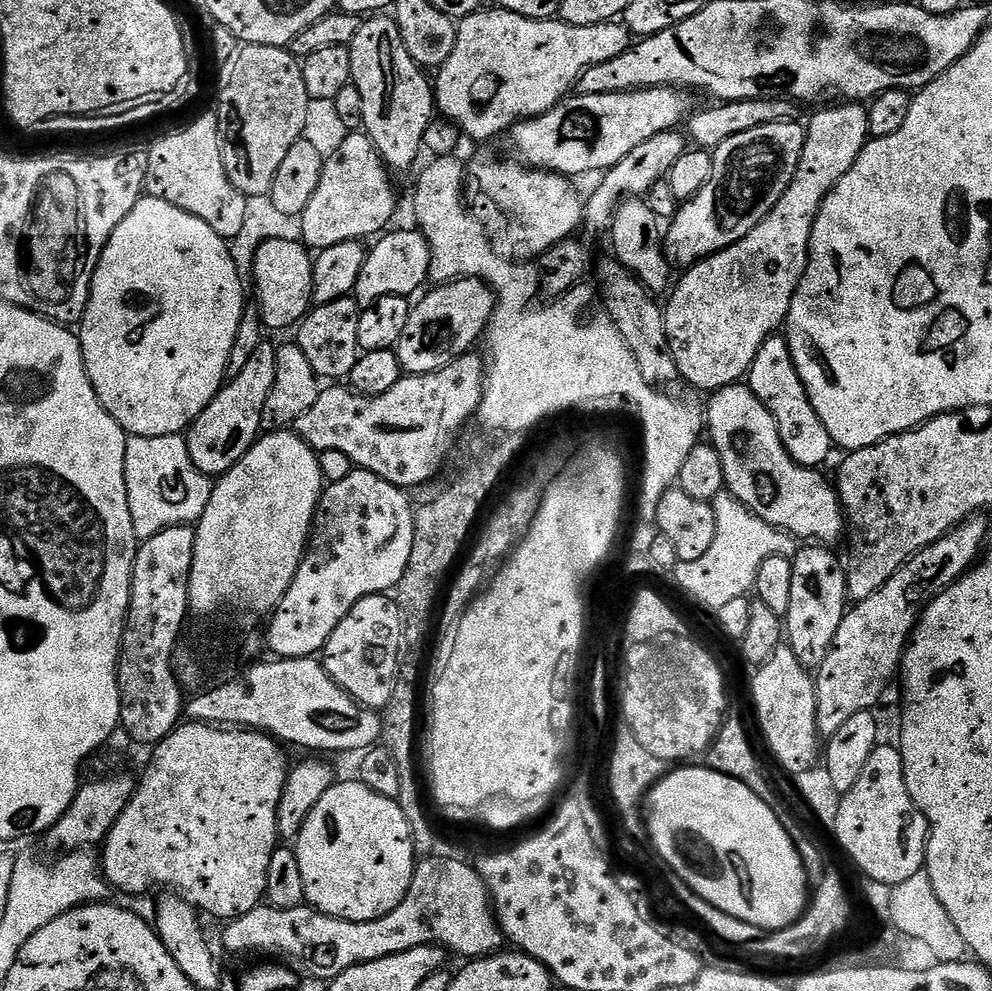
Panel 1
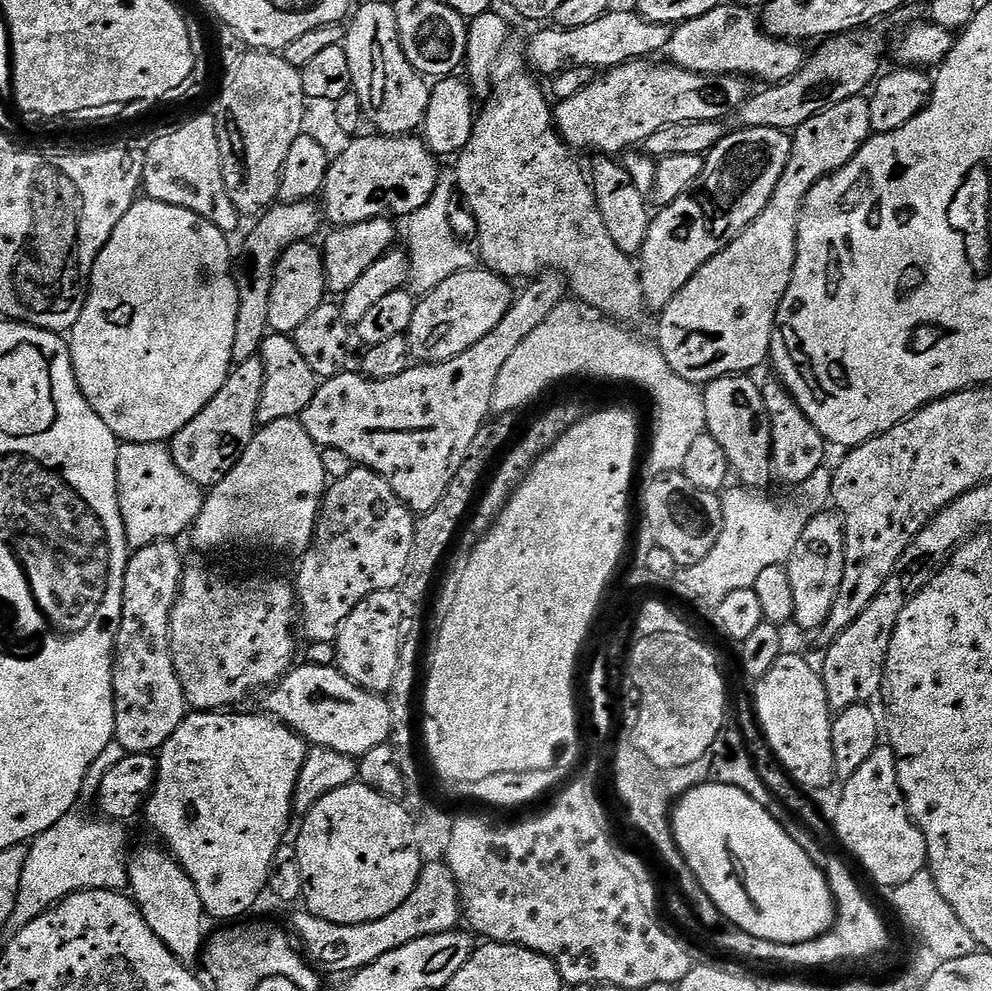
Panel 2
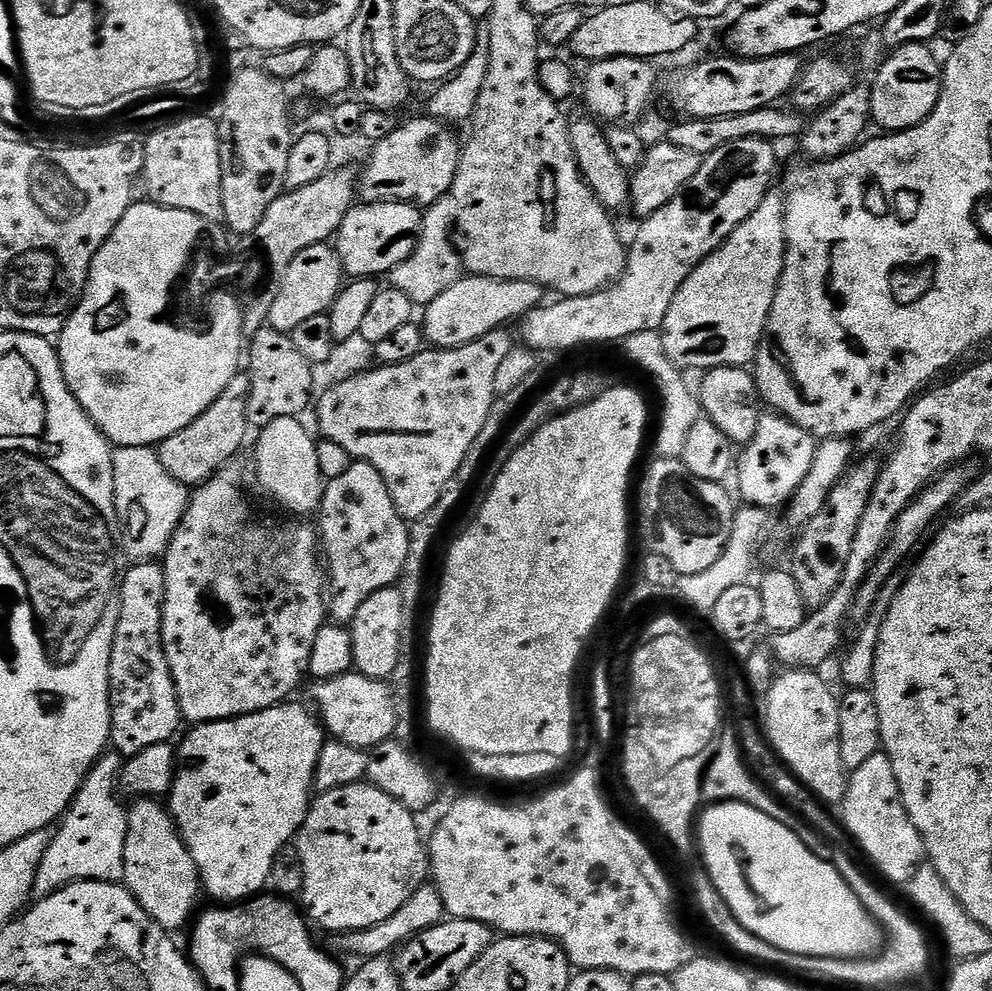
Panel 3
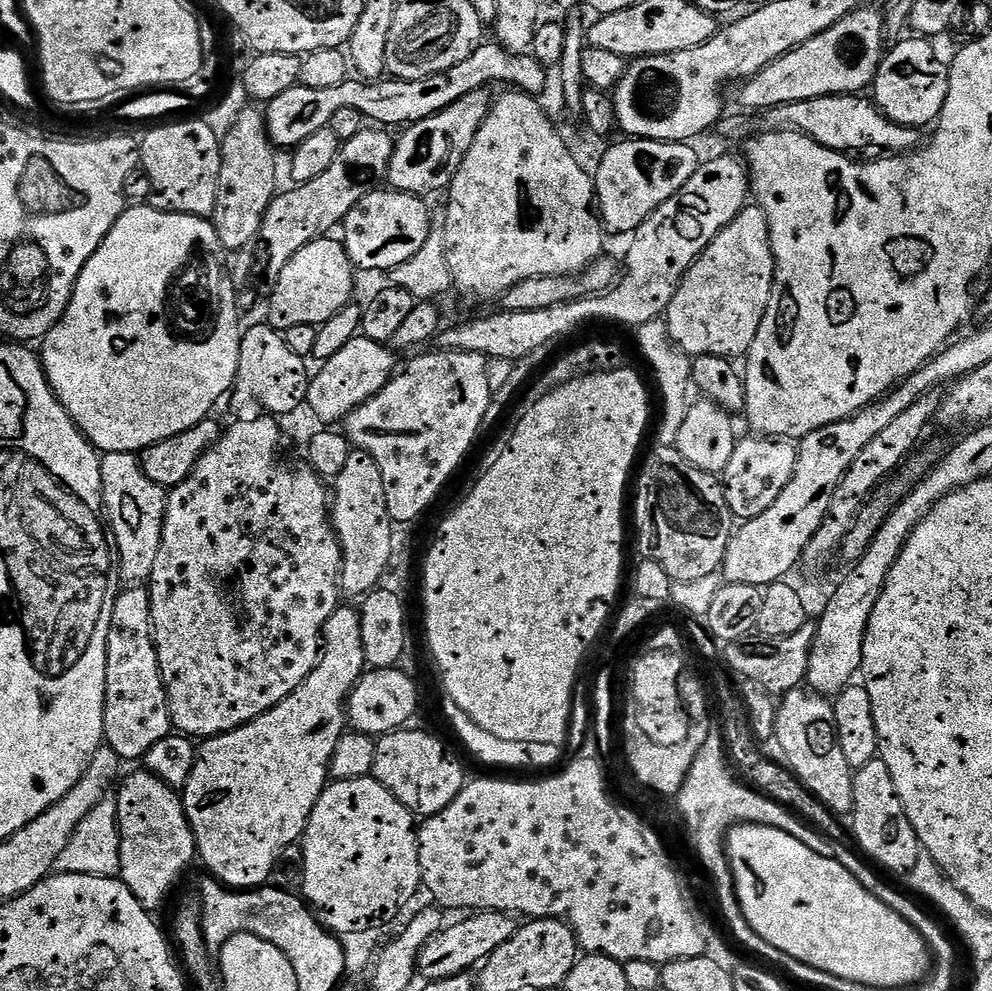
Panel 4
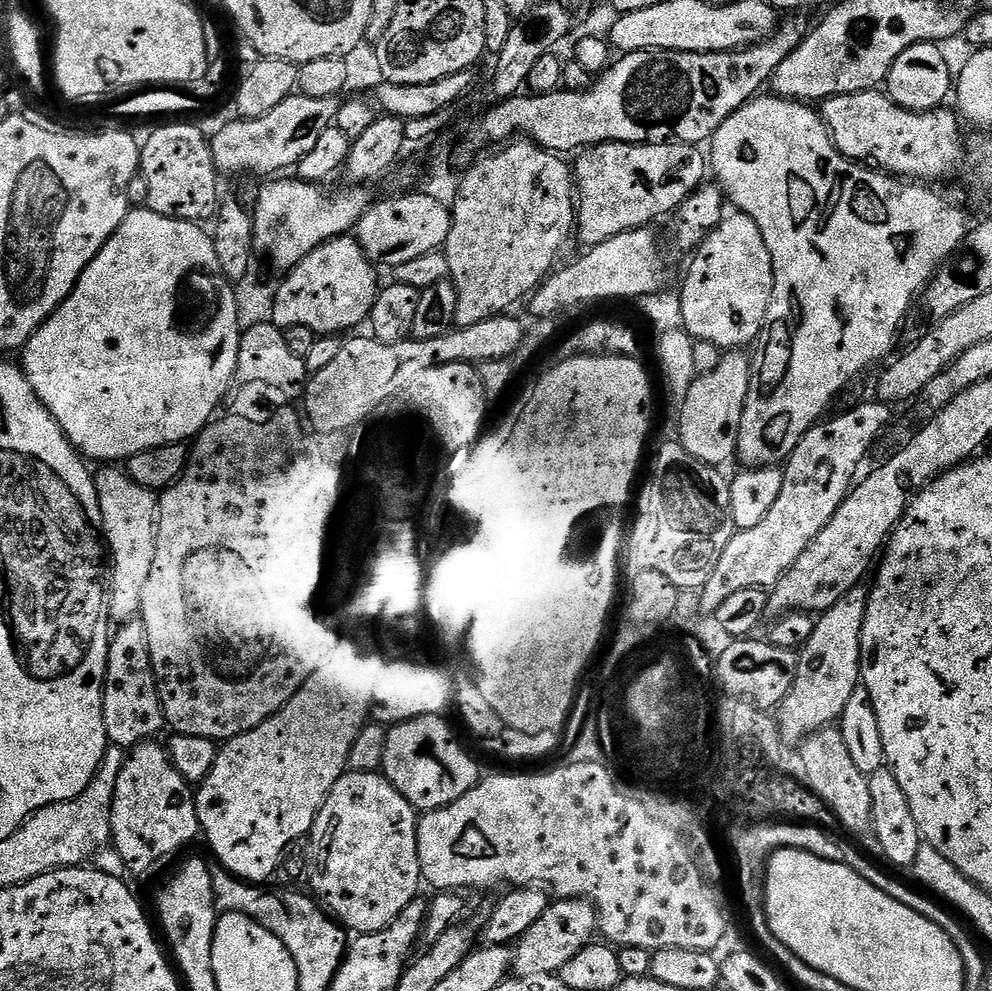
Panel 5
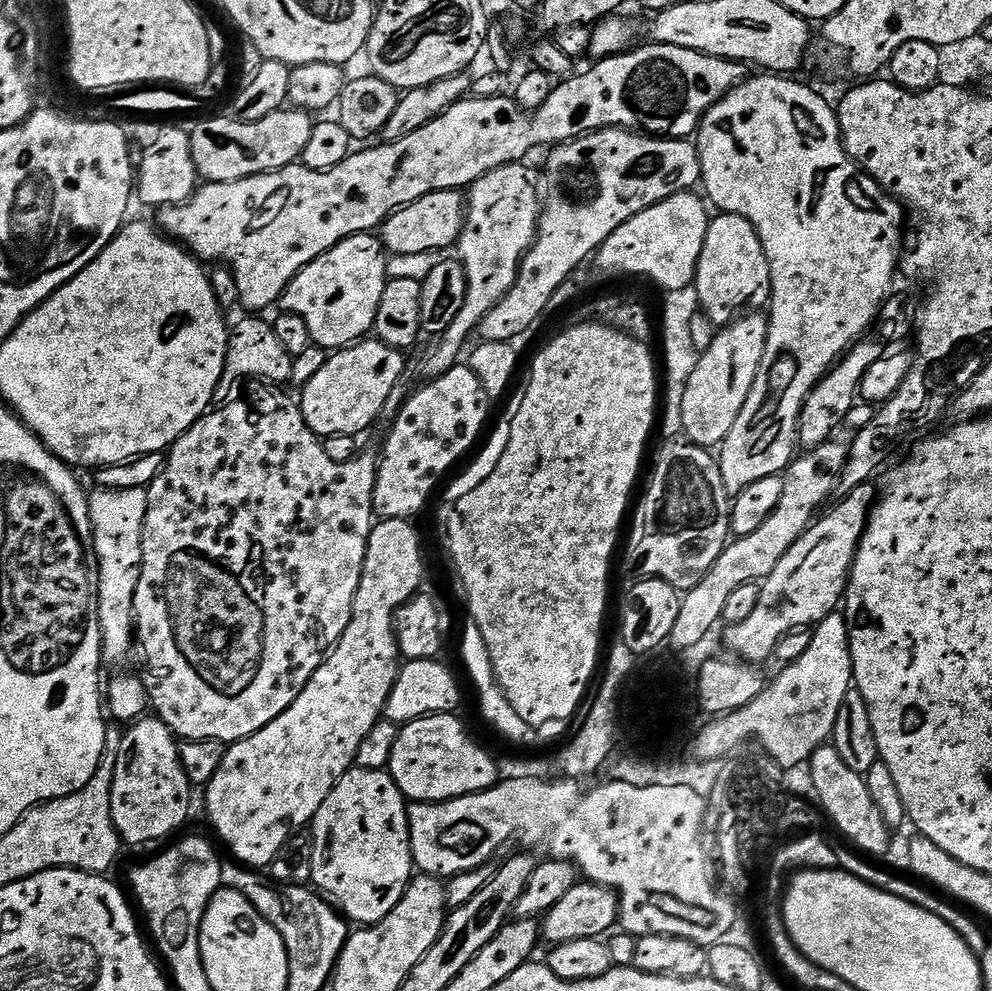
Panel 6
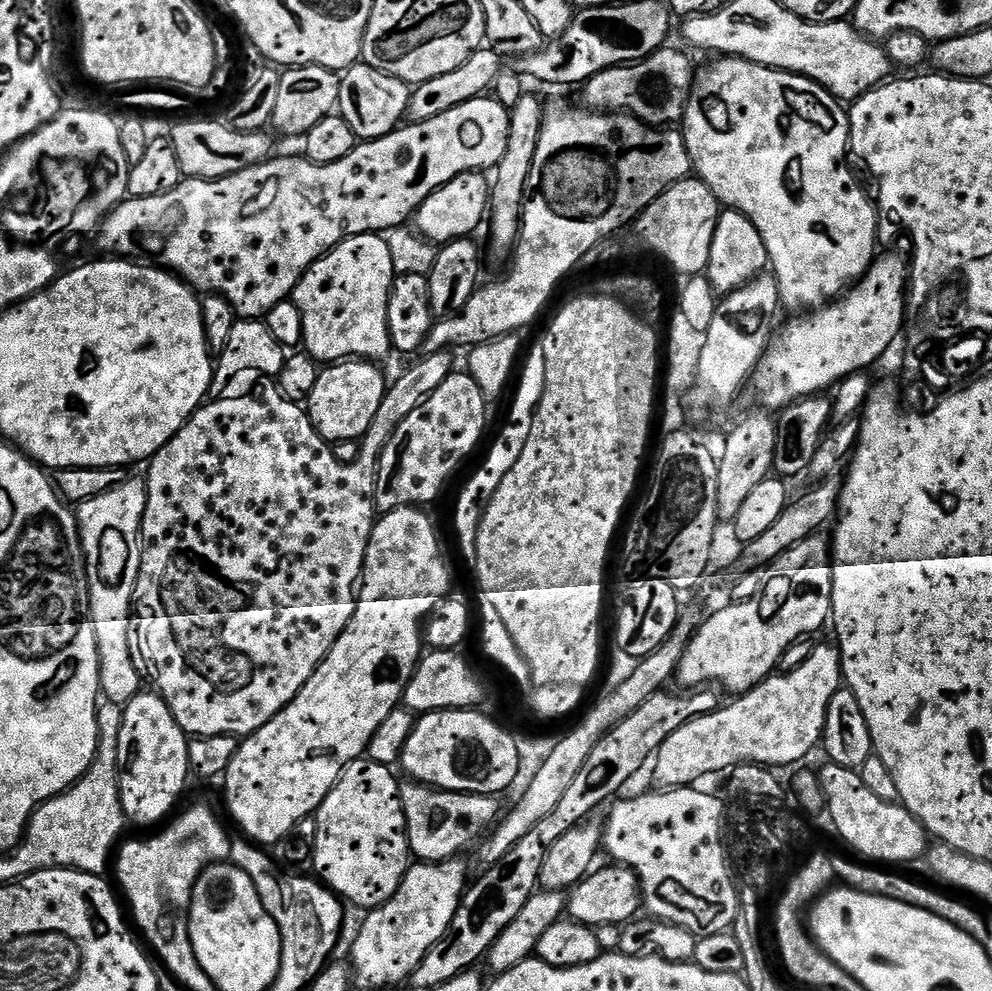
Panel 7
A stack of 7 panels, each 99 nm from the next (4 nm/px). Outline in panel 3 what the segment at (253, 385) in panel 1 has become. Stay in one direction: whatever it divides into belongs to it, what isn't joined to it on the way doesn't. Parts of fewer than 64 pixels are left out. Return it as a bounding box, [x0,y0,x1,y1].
[158,374,250,486]

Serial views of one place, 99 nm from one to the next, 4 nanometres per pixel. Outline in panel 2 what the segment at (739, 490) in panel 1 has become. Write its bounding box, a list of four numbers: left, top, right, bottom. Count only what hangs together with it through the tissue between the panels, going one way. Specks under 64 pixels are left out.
[702,374,774,490]

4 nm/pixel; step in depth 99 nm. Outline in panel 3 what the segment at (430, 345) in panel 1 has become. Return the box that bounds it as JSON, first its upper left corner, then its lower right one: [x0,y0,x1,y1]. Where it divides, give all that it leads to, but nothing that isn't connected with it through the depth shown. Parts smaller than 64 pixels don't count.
[423,275,545,348]

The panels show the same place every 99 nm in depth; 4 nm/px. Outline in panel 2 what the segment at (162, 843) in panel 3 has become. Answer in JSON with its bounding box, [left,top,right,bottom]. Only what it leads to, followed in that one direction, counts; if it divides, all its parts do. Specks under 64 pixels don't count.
[127,847,206,962]

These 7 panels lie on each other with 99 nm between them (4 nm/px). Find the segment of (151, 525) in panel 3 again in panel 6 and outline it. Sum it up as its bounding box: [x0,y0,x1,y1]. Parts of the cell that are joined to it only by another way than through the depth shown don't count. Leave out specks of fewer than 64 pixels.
[88,488,148,664]

